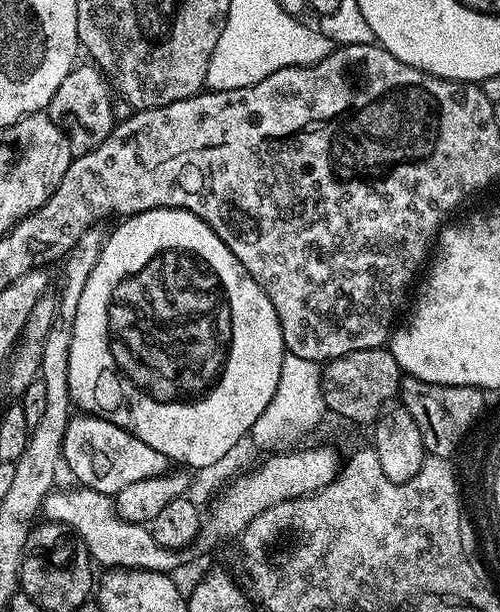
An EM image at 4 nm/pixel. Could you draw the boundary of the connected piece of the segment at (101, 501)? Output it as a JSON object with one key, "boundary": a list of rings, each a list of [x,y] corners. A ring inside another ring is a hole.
{"boundary":[[[73,486],[49,492],[42,501],[41,515],[47,521],[63,524],[71,528],[86,543],[90,551],[90,559],[95,565],[103,564],[103,569],[111,568],[143,568],[153,572],[173,573],[173,568],[186,564],[190,560],[190,552],[186,550],[164,551],[152,538],[149,527],[145,524],[133,524],[122,517],[114,507],[113,499],[100,494],[91,488]]]}

